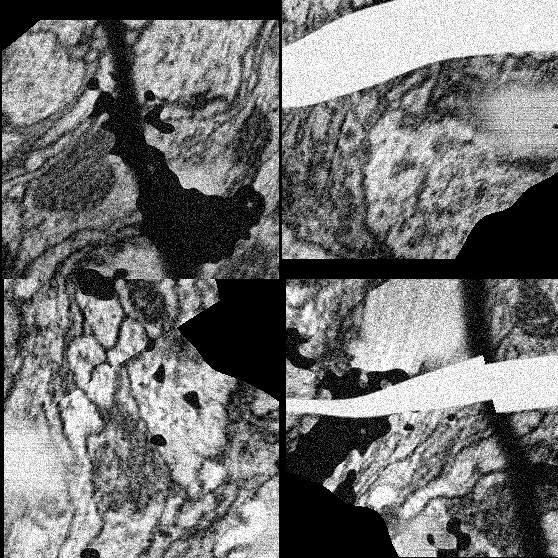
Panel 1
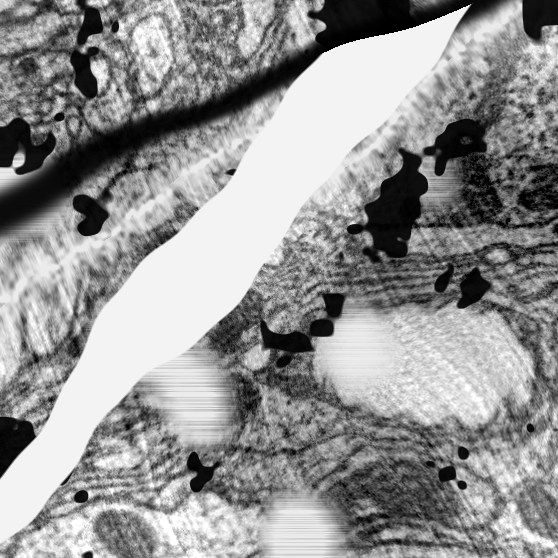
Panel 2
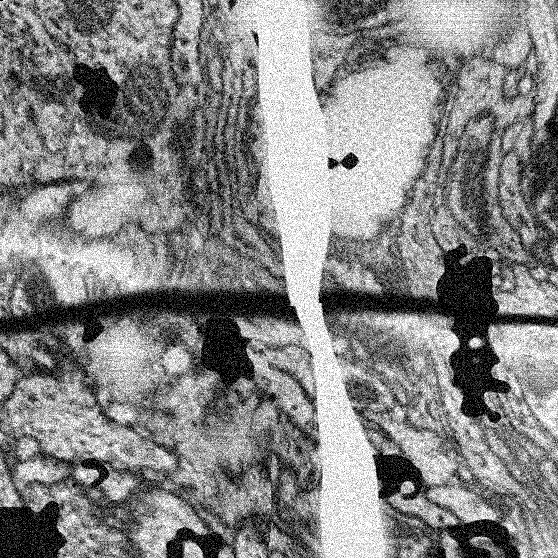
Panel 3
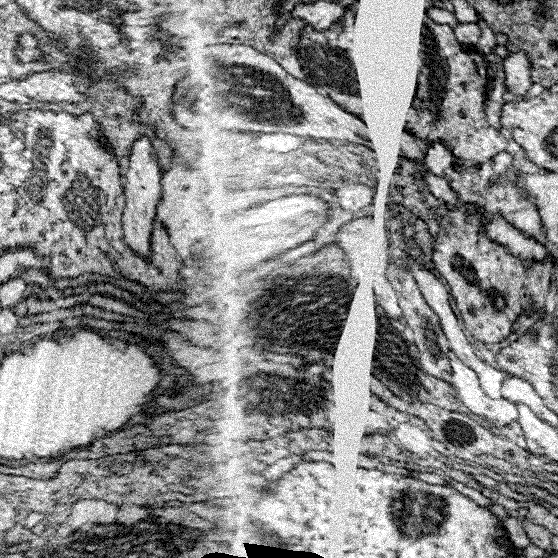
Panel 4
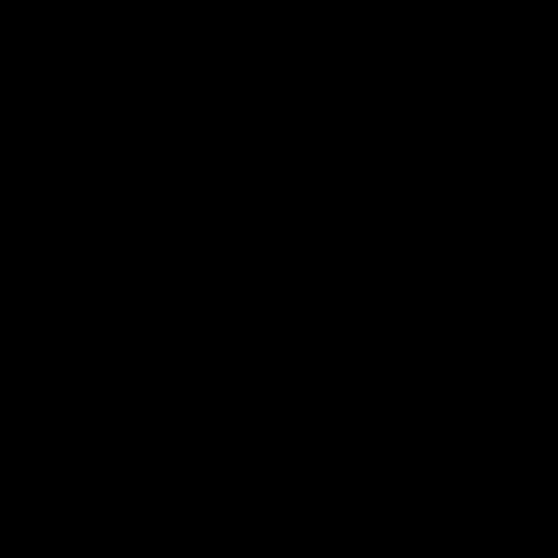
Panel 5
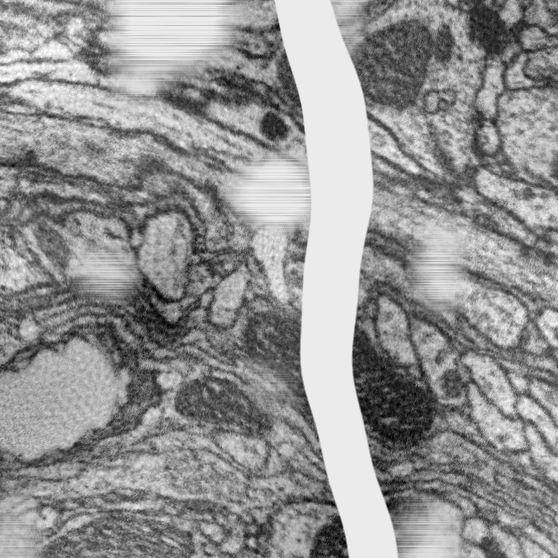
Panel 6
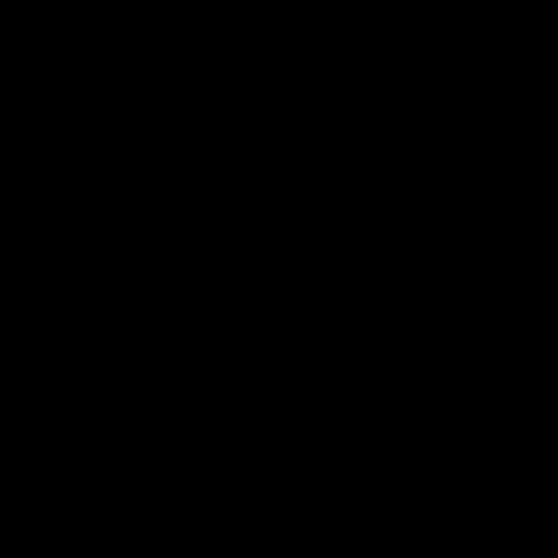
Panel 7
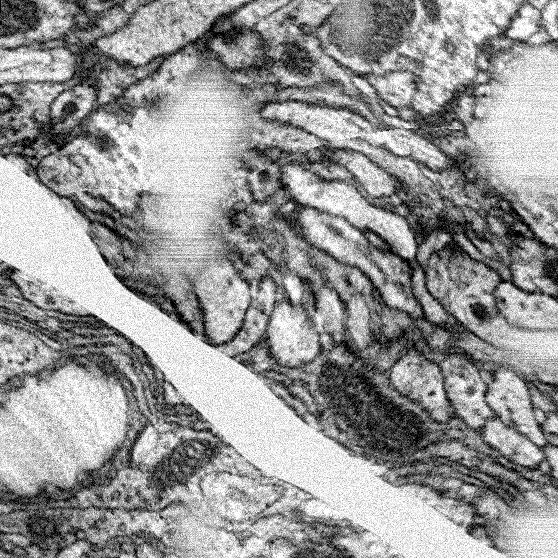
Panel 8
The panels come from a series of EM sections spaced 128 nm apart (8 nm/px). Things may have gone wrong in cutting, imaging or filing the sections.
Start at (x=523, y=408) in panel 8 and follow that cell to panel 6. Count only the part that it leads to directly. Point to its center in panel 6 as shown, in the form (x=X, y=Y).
(x=492, y=380)

